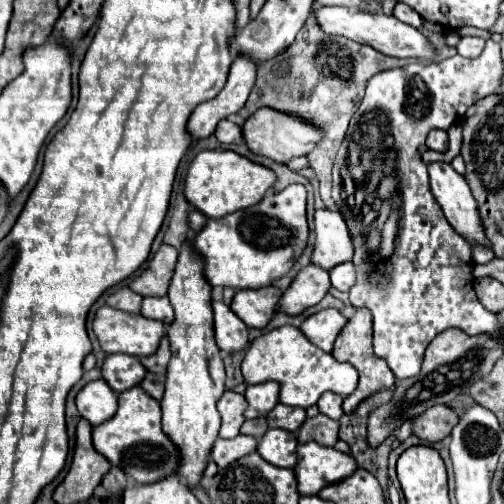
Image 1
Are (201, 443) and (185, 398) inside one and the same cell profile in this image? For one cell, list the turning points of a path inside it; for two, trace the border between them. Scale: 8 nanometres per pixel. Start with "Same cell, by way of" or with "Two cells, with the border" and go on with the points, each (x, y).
Same cell, by way of (199, 419)

